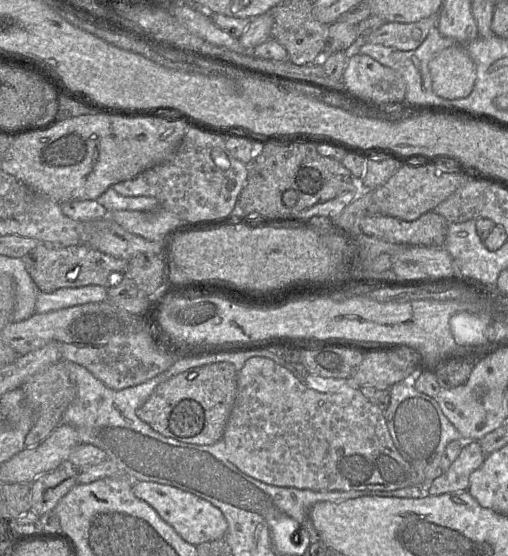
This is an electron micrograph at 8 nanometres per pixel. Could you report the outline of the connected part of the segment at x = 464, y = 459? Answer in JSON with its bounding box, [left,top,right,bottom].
[427,441,486,496]

